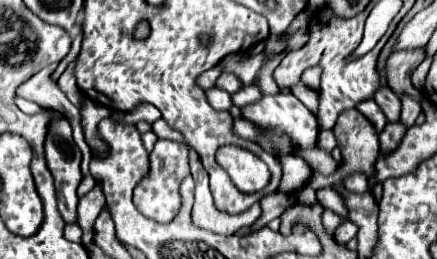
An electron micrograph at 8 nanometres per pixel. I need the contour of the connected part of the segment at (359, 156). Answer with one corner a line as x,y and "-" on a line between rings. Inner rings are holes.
348,109
348,111
340,113
340,117
338,117
338,121
334,125
334,133
336,133
338,147
342,149
344,165
330,176
324,176
317,171
313,171
307,186
314,190
340,184
346,175
356,173
356,171
364,171
366,175
370,175
374,171
374,163
376,163
376,157
378,157
378,151
380,151
380,147
378,147
378,133
372,127
372,123
358,109

